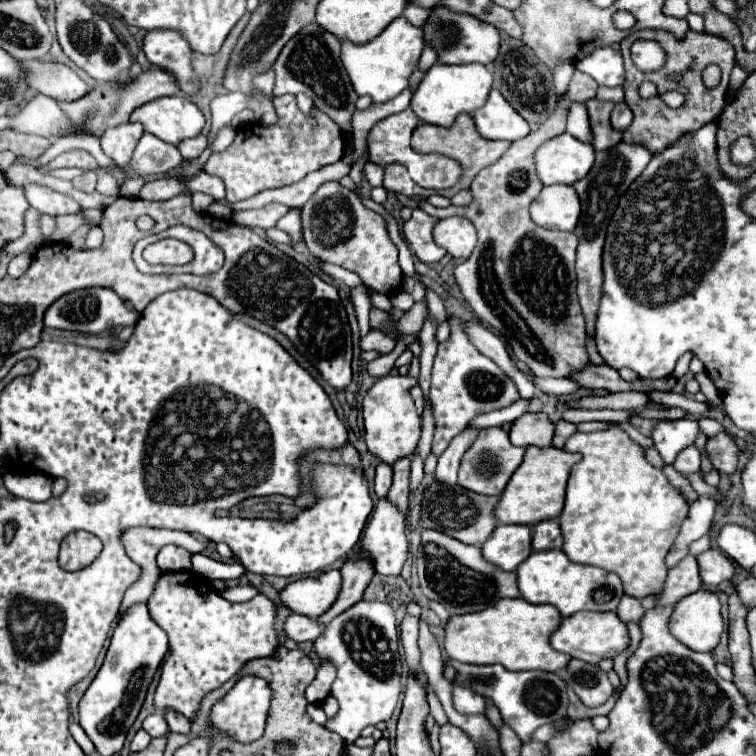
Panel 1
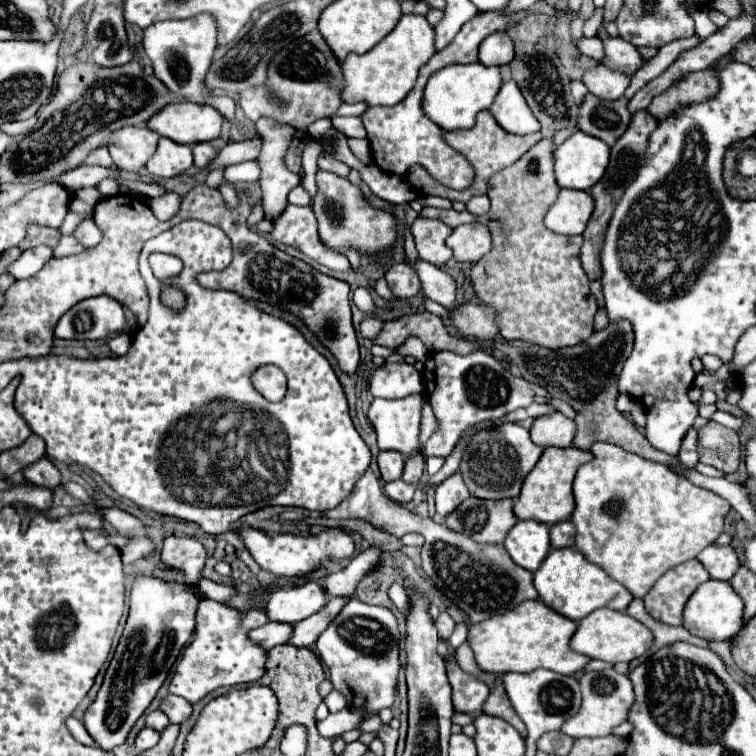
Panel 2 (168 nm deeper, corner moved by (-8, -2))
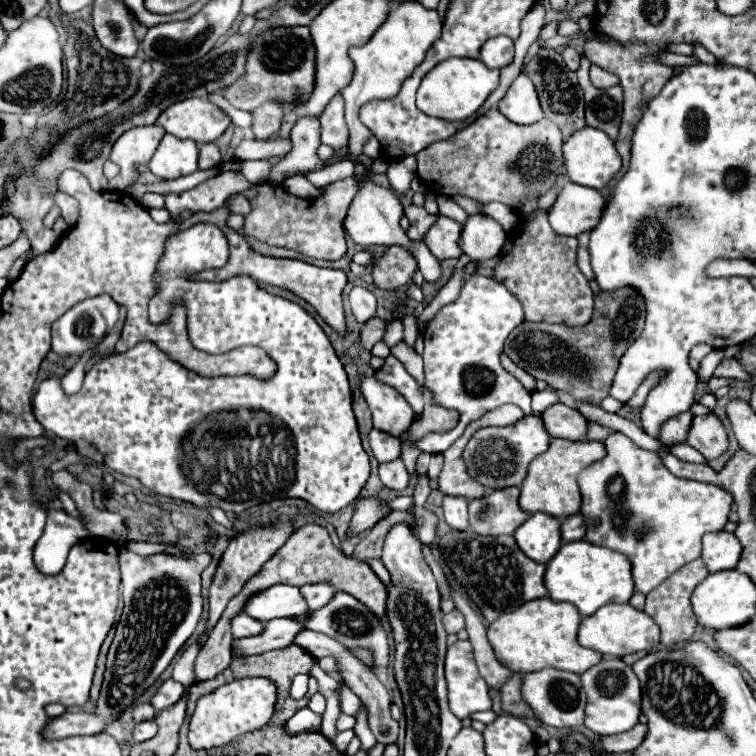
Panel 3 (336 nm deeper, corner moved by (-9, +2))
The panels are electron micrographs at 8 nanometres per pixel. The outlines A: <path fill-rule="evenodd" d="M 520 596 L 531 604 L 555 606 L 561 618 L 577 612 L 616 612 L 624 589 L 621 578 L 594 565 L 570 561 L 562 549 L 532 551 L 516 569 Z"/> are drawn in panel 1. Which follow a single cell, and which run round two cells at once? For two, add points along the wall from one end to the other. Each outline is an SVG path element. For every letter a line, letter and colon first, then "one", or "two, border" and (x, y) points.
A: one

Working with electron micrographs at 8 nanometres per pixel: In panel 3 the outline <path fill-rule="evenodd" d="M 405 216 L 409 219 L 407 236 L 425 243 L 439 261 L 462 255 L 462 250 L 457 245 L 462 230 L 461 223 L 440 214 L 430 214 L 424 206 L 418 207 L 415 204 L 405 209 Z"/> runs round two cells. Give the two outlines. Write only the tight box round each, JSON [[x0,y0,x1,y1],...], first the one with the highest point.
[[405,204,441,240],[421,216,462,261]]

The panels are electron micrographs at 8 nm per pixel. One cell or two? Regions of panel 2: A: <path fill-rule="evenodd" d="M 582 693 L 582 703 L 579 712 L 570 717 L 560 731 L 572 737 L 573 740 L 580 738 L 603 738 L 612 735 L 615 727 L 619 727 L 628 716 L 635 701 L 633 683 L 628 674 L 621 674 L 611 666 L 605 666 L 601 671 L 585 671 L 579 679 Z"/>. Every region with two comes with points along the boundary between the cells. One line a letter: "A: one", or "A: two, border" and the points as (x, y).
A: one

